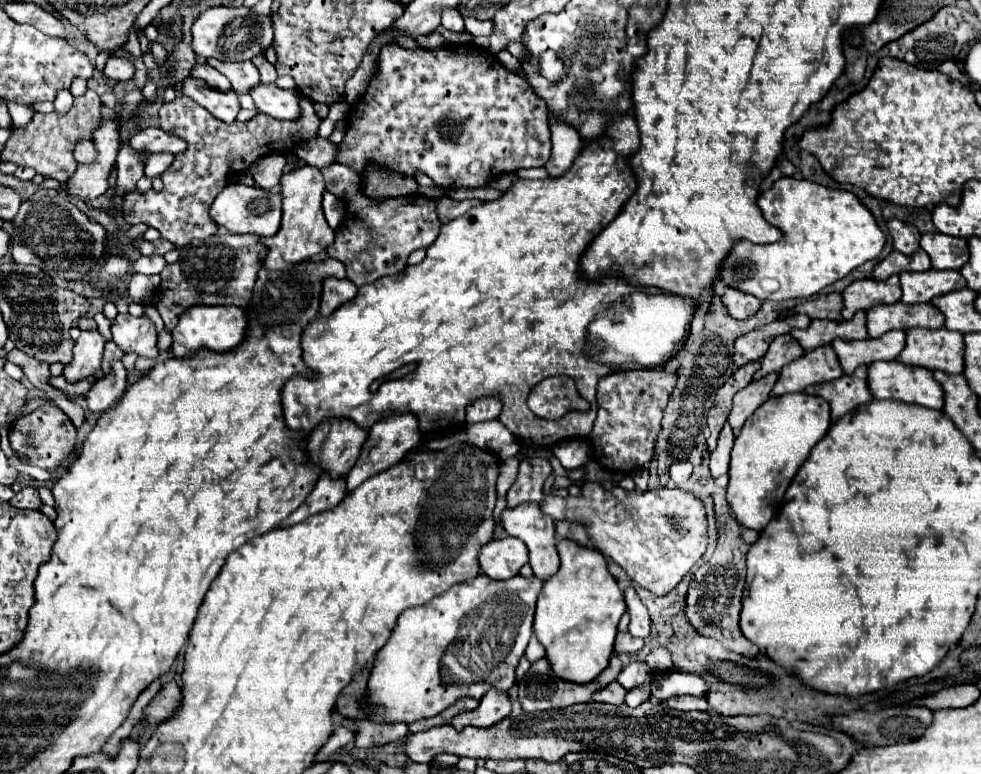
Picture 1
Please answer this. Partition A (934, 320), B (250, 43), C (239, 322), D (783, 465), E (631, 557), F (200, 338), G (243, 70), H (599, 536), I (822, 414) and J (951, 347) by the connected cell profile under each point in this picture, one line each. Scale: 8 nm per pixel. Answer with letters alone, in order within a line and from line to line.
A
B
C F
D I
E H
G
J

